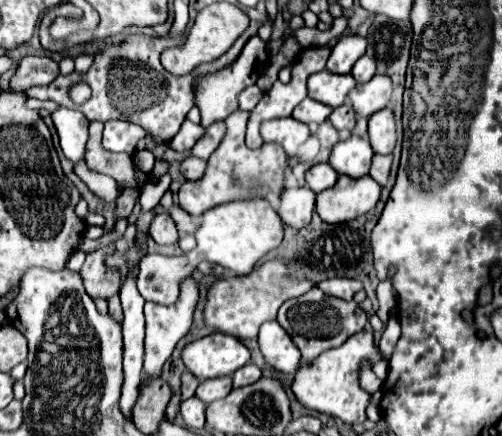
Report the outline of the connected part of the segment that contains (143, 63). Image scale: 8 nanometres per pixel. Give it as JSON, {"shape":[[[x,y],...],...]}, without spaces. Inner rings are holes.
{"shape":[[[170,31],[166,35],[128,35],[120,45],[104,47],[96,57],[92,67],[86,73],[72,71],[70,75],[58,75],[50,85],[30,87],[24,91],[28,97],[36,97],[40,101],[54,101],[60,107],[74,107],[88,121],[112,121],[112,119],[128,119],[132,123],[140,123],[148,135],[154,137],[158,145],[168,145],[180,123],[186,119],[186,113],[194,107],[194,79],[196,75],[172,75],[164,71],[160,63],[160,53],[182,41],[182,35],[174,37]],[[78,81],[86,81],[92,87],[92,97],[84,105],[74,105],[68,99],[68,87]]]}

